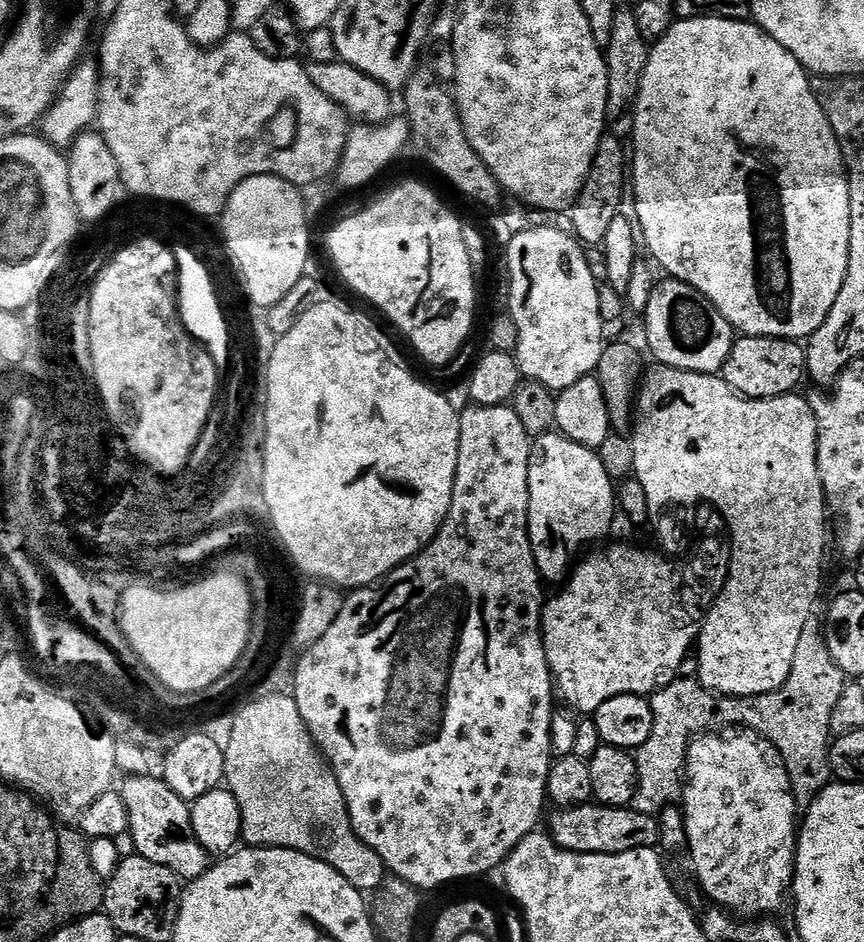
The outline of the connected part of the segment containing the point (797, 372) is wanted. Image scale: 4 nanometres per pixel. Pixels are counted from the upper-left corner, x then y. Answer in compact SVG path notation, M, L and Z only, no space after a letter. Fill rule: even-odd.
M741 335L726 358L722 378L749 400L769 400L795 393L799 389L796 387L806 380L807 371L808 358L803 343L780 340L777 336Z

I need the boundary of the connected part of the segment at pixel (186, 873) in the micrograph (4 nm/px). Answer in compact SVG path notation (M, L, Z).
M132 774L122 787L122 795L128 807L130 837L136 843L135 851L139 855L174 870L184 882L197 880L208 871L210 854L194 834L189 801L178 798L178 794L155 775Z

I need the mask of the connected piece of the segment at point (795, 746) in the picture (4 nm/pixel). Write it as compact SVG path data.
M805 634L798 642L798 650L794 653L794 666L790 678L781 688L773 692L757 696L721 696L713 694L696 678L693 680L678 678L673 684L659 688L650 697L653 710L653 733L650 734L649 740L634 752L636 765L640 771L640 784L630 806L636 812L657 815L660 810L675 801L677 803L683 797L688 748L693 740L706 732L737 726L752 728L762 733L780 751L784 764L788 767L788 777L792 779L792 792L796 796L797 805L811 805L816 795L828 787L834 776L830 759L830 745L834 739L831 719L834 718L835 708L843 696L845 685L846 677L843 670L834 662L828 649L827 639L823 635Z

